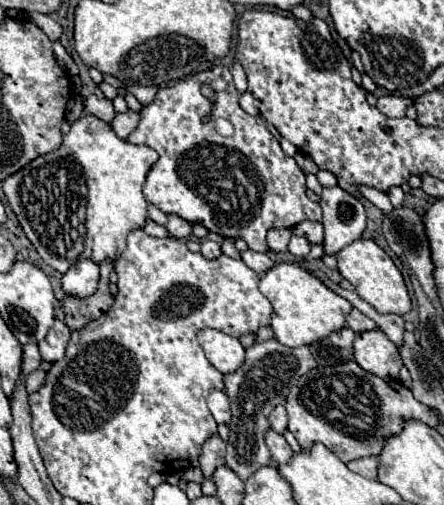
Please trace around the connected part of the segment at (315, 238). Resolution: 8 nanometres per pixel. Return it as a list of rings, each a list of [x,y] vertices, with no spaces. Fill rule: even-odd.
[[[303,221],[299,225],[295,225],[291,229],[293,235],[301,235],[305,239],[309,239],[311,243],[321,243],[323,241],[323,225],[315,223],[315,221]]]

